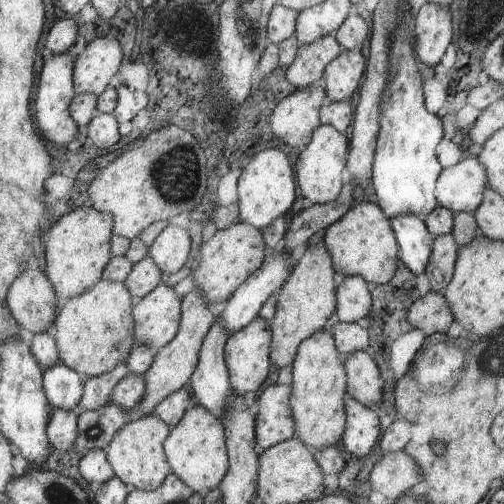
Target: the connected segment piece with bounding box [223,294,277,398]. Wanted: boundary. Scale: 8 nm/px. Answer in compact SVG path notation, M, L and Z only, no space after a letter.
M271 294L267 298L267 302L261 306L259 316L255 320L251 320L239 332L231 334L225 342L223 358L225 358L225 366L229 370L229 382L233 388L231 392L235 394L235 398L243 398L247 392L255 392L269 372L269 360L271 360L271 358L267 358L267 348L271 348L271 344L269 344L269 320L275 316L275 308L277 308L275 302L277 302L277 298L275 298L275 294Z

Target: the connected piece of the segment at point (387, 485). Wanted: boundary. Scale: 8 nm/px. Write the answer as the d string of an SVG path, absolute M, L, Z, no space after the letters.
M393 452L385 454L369 472L369 482L373 488L373 494L379 494L383 498L399 500L399 496L405 496L405 490L413 484L421 482L419 466L407 452Z

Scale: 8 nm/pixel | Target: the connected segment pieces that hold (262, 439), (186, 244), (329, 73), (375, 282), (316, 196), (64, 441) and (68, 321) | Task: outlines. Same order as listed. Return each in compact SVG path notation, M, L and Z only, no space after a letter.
M265 386L255 400L257 404L257 444L269 450L275 444L287 442L295 436L295 420L289 404L291 386Z
M169 226L169 228L165 228L161 232L161 236L155 240L155 244L153 244L151 250L141 240L141 236L135 238L131 242L127 258L129 258L129 262L133 262L137 266L147 256L151 256L163 272L173 274L173 272L179 272L187 264L187 260L191 256L191 250L193 250L191 234L185 228Z
M345 50L331 64L327 64L323 76L315 84L321 86L327 94L327 100L335 104L335 100L347 100L347 96L357 90L361 76L365 76L363 68L367 66L361 52Z
M369 202L351 208L345 216L341 216L341 220L337 220L325 230L323 242L331 254L335 272L345 278L361 276L369 286L383 286L391 282L391 278L399 270L395 234L391 230L389 218L383 214L379 204Z
M319 126L313 132L309 146L303 152L299 152L295 160L295 174L299 174L299 194L311 204L335 202L345 186L341 184L341 172L343 172L343 166L347 166L345 154L349 154L345 136L339 134L339 130L335 130L333 126Z
M53 408L51 422L47 428L47 434L49 434L53 448L73 452L75 442L79 438L79 418L81 416L77 410L69 412L69 410L55 410Z
M103 278L87 294L65 302L53 326L63 366L77 370L85 378L97 378L113 372L119 364L125 364L131 358L131 352L139 344L135 300L125 282Z

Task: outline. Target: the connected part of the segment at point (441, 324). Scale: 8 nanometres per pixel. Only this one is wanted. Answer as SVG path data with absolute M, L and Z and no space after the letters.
M429 292L409 306L407 322L413 330L421 330L427 338L433 334L445 334L455 320L445 296L441 292Z

